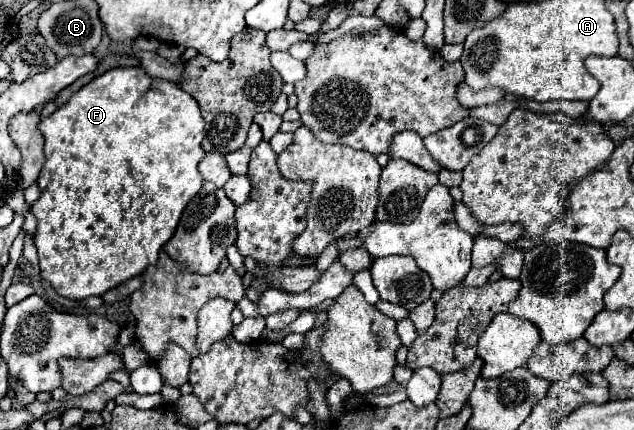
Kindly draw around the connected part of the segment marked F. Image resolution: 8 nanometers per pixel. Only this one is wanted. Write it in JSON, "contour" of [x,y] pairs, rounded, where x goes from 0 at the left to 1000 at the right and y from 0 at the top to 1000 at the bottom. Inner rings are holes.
{"contour":[[[185,156],[185,160],[172,160],[169,170],[150,179],[144,193],[137,193],[131,207],[125,207],[103,244],[96,244],[87,263],[71,272],[62,286],[62,295],[71,319],[71,384],[58,416],[65,458],[62,458],[62,467],[55,467],[49,477],[49,491],[55,495],[55,505],[62,514],[58,547],[55,547],[55,574],[62,588],[65,644],[74,649],[93,686],[99,686],[106,695],[134,695],[144,686],[162,686],[166,677],[191,663],[194,653],[222,640],[235,616],[244,616],[251,579],[263,565],[263,556],[270,556],[289,486],[295,481],[295,472],[311,453],[311,444],[320,430],[320,412],[317,412],[311,384],[323,360],[323,351],[317,347],[323,286],[320,286],[320,272],[317,272],[317,258],[314,258],[314,244],[308,240],[308,230],[301,230],[301,221],[289,216],[282,207],[282,198],[276,198],[276,193],[235,179],[226,156]]]}

